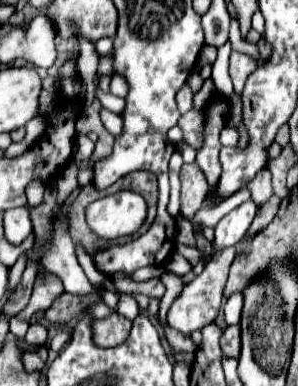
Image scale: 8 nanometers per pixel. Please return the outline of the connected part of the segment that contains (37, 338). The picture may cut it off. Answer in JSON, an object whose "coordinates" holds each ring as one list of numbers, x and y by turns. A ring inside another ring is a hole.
{"coordinates":[[32,323,32,325,28,327,26,337,24,337,24,341,26,341,28,345,42,345,42,343,46,343,46,339,48,339,48,331,46,331,46,327,42,327,40,323]]}

